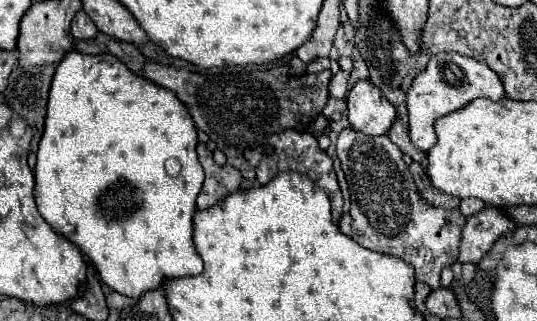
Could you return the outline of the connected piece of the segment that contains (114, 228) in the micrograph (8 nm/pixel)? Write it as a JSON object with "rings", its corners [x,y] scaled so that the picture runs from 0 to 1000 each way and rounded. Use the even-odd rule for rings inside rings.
{"rings":[[[128,159],[117,190],[106,202],[95,277],[91,277],[91,315],[88,315],[88,364],[84,364],[84,414],[73,439],[73,470],[69,470],[69,520],[65,520],[65,614],[73,639],[73,664],[84,676],[84,688],[106,713],[114,732],[121,732],[132,757],[140,757],[177,826],[184,844],[188,869],[214,900],[218,913],[233,925],[259,931],[270,907],[296,900],[300,875],[307,863],[352,863],[367,857],[378,844],[378,819],[359,769],[359,664],[363,664],[363,620],[374,595],[378,576],[378,520],[367,495],[367,402],[345,340],[345,327],[307,271],[296,271],[270,240],[251,234],[225,196],[214,171],[196,165],[196,171],[158,171],[147,159]],[[326,489],[337,508],[337,539],[330,551],[315,551],[304,526],[304,508]],[[225,589],[236,589],[248,601],[248,614],[225,614]]]}

